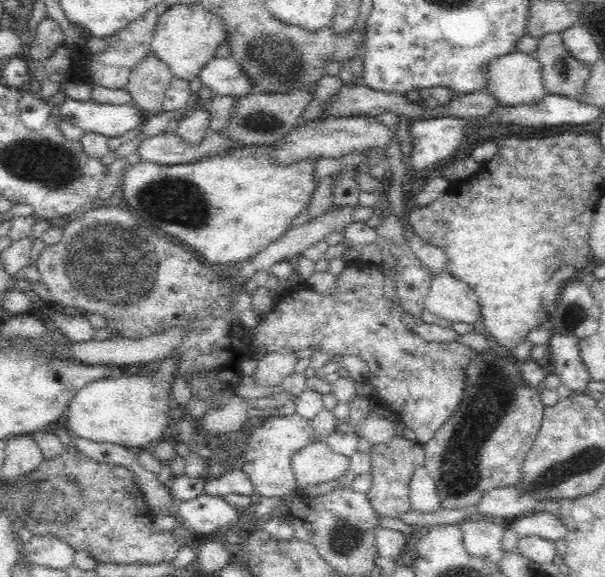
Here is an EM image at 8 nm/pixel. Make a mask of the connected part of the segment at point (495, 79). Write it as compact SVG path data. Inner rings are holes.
M507 53L487 64L490 78L487 92L494 96L501 105L527 105L540 103L548 94L543 82L543 67L534 53Z

